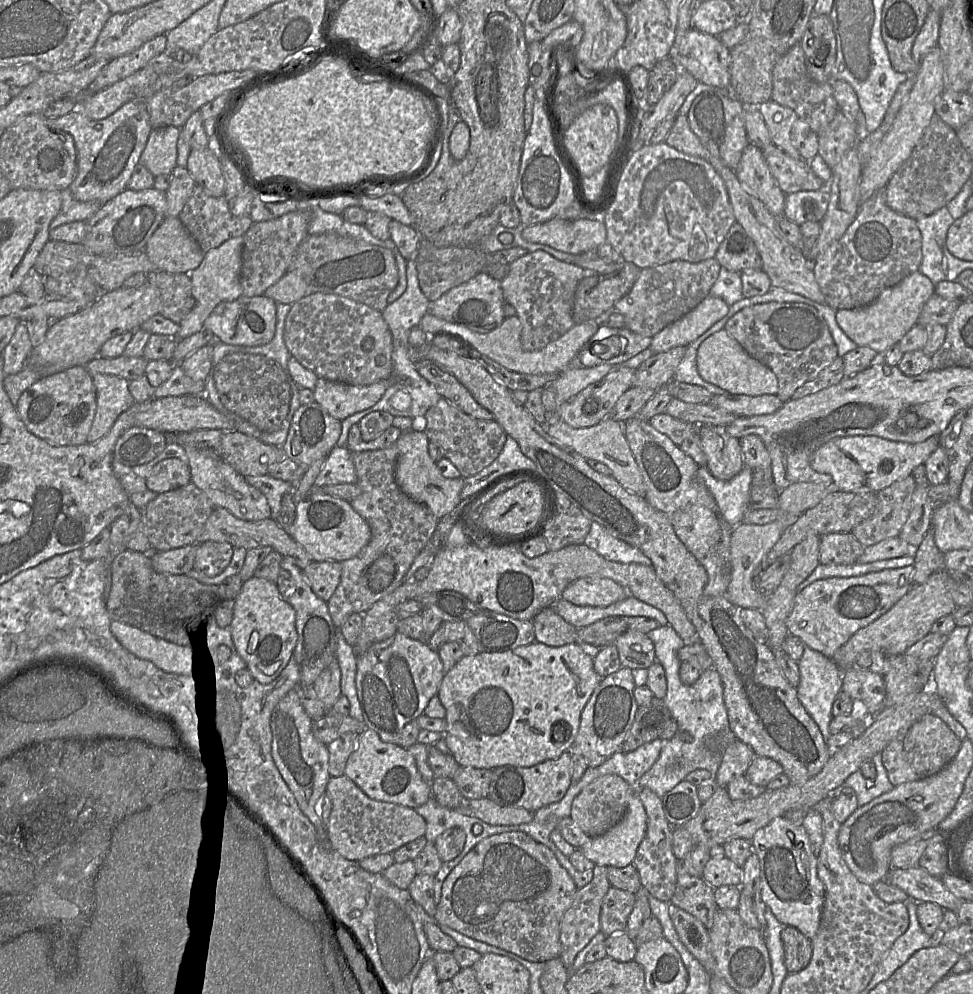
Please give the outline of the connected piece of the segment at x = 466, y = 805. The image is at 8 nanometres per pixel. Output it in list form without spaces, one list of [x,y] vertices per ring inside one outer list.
[[[488,797],[463,800],[459,810],[464,815],[474,816],[490,825],[519,825],[533,820],[533,812],[524,808],[502,807]]]

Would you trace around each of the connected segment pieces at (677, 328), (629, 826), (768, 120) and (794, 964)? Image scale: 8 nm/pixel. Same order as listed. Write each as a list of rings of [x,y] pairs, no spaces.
[[[707,295],[691,311],[655,334],[649,348],[656,354],[677,346],[686,347],[723,318],[728,310],[729,305],[724,300]]]
[[[636,788],[623,818],[603,835],[592,837],[579,848],[595,865],[624,868],[633,864],[647,830],[647,814]]]
[[[769,99],[757,107],[768,128],[772,143],[794,159],[803,159],[792,145],[790,133],[794,122],[799,118],[791,109]]]
[[[785,926],[781,931],[784,949],[784,963],[789,974],[808,966],[812,957],[812,941],[793,926]]]

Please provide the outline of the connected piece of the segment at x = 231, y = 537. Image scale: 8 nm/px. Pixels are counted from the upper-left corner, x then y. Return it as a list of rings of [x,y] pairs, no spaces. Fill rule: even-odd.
[[[222,507],[213,508],[203,527],[201,535],[197,539],[198,544],[207,541],[226,542],[233,547],[241,547],[246,550],[259,547],[270,547],[272,550],[280,553],[282,557],[291,557],[301,570],[314,561],[303,547],[286,533],[272,518],[269,517],[259,521],[241,520]]]

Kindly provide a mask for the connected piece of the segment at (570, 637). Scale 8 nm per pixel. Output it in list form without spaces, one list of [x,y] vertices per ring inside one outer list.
[[[551,607],[543,608],[532,619],[535,641],[549,646],[577,642],[577,628],[566,622]]]

